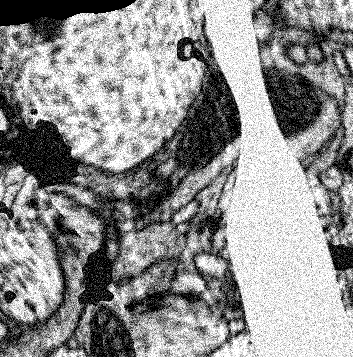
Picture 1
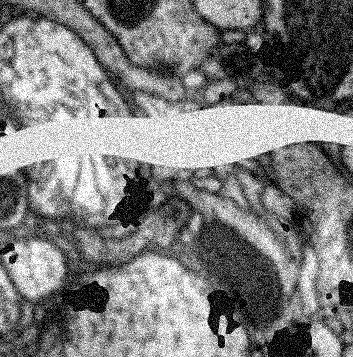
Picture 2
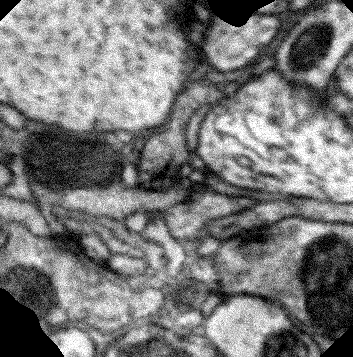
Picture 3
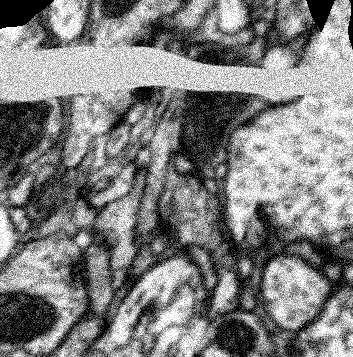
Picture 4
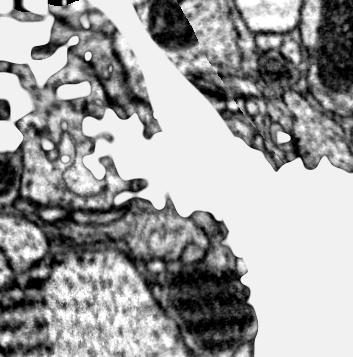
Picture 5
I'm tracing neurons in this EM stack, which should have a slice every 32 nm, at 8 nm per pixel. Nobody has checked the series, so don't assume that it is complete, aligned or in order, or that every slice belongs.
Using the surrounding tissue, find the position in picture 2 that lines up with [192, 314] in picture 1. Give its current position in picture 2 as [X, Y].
[191, 56]

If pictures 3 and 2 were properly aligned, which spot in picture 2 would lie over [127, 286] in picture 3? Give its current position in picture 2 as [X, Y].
[273, 160]

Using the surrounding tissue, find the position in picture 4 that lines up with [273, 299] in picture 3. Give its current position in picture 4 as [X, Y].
[2, 269]

